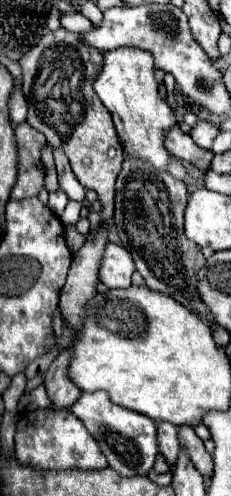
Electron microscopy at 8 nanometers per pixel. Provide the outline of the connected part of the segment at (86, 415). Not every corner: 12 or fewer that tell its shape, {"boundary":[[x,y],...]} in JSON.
{"boundary":[[82,393],[70,411],[120,475],[146,475],[156,423]]}

